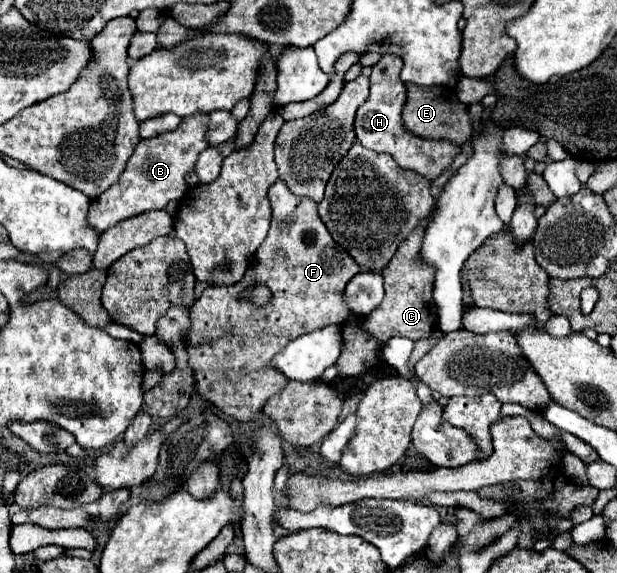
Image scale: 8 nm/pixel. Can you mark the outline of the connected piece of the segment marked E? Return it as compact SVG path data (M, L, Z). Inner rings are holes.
M408 83L408 101L404 107L406 129L424 139L448 139L456 145L472 137L472 117L464 103L458 103L456 91L450 87L418 87Z

